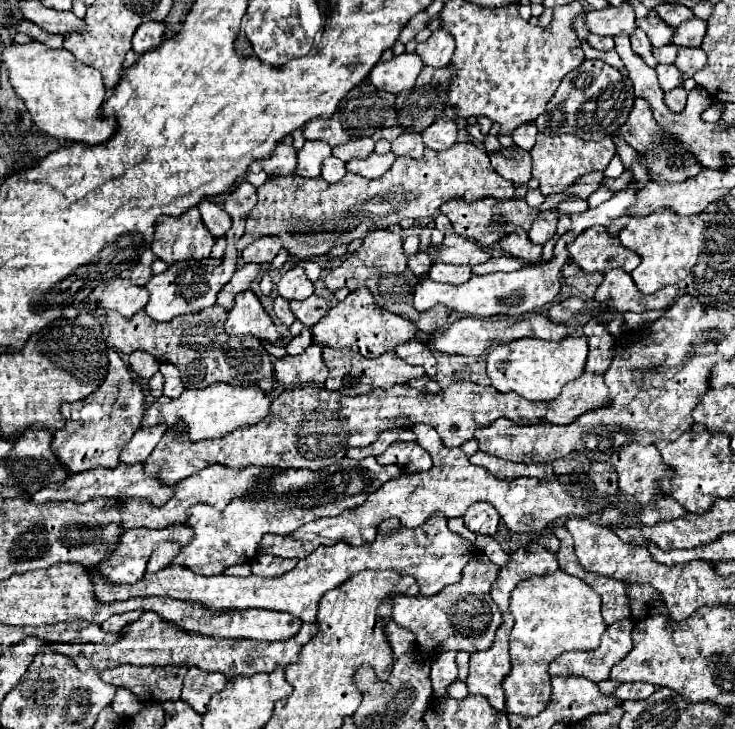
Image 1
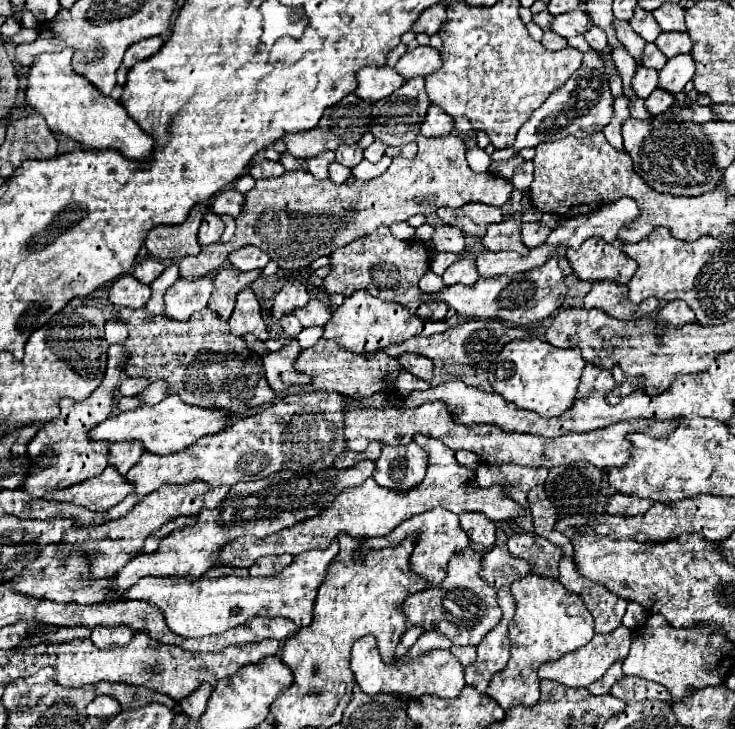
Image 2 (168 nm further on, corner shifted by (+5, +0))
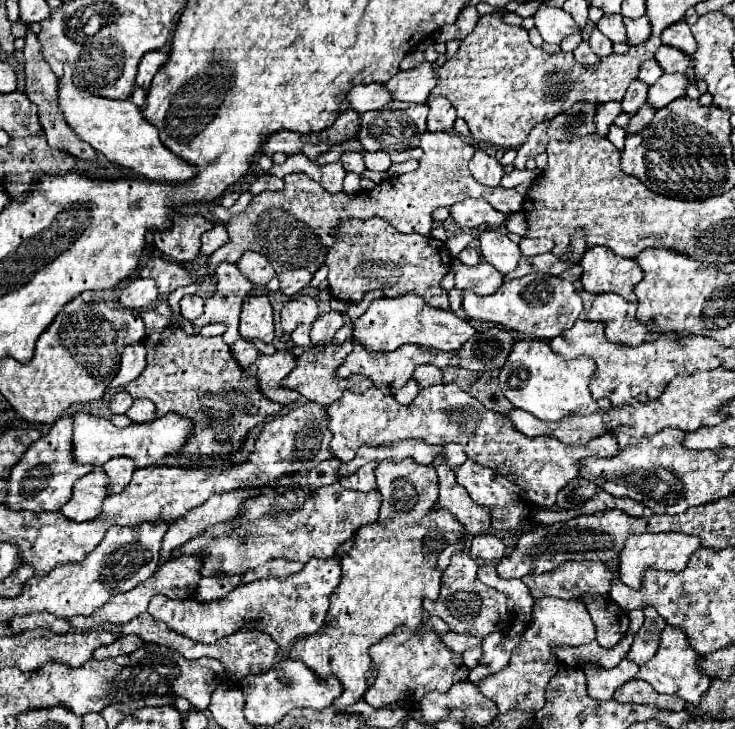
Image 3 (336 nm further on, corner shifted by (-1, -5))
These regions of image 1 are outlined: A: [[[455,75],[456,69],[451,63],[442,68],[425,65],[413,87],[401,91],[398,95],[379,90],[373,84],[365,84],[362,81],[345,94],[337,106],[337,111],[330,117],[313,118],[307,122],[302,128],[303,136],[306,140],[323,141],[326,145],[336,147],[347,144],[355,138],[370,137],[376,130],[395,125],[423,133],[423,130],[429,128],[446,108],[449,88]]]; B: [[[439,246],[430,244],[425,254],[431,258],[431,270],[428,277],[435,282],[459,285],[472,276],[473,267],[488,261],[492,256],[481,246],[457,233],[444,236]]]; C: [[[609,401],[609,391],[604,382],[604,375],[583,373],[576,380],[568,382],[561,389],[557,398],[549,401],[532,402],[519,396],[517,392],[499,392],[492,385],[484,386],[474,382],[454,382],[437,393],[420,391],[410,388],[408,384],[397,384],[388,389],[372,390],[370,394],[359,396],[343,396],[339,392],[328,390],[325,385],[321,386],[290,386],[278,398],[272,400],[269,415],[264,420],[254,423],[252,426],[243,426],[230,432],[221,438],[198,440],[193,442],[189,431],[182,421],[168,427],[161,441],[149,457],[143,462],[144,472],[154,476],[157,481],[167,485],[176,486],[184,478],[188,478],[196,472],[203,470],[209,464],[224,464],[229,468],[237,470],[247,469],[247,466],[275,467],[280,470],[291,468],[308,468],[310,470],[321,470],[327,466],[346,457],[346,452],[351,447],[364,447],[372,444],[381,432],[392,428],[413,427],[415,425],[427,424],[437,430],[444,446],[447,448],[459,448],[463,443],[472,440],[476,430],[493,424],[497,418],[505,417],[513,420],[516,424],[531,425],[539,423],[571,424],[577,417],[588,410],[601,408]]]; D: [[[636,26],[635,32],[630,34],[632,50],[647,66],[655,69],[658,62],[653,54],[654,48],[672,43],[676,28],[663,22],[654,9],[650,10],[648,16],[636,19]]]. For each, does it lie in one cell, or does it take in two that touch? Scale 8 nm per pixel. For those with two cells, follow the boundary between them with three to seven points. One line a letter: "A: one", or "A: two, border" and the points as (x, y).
A: two, border (397, 95), (395, 106), (398, 124)
B: two, border (437, 263), (439, 261), (451, 264), (469, 263), (473, 266)
C: one
D: two, border (637, 27), (648, 37), (653, 48)

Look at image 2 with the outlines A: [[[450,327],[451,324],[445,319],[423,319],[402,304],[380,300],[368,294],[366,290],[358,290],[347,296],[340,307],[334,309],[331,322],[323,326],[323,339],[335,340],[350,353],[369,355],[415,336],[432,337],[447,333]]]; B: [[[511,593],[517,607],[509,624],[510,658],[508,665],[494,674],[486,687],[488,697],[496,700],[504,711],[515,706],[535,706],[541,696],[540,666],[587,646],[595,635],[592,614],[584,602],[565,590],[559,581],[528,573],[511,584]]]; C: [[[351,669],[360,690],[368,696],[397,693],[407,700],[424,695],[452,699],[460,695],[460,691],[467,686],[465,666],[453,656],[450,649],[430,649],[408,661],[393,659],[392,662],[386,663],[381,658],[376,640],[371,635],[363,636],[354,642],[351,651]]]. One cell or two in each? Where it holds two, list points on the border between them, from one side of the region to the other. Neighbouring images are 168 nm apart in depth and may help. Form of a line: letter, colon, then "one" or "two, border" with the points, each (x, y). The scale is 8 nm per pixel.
A: one
B: one
C: one

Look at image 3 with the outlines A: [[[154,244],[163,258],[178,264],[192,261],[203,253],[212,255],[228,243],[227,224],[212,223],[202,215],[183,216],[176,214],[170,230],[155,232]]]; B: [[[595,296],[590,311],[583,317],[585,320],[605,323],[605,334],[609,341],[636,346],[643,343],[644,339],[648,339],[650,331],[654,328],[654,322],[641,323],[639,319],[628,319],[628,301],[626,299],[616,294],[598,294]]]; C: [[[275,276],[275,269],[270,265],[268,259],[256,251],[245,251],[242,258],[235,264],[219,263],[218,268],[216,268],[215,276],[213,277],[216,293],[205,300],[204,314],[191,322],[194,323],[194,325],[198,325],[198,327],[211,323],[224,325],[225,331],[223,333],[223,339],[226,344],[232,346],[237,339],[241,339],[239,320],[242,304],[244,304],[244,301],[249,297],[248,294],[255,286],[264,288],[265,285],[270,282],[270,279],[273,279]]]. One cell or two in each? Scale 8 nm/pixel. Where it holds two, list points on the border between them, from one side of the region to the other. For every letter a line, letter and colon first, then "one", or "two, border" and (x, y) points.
A: two, border (216, 223), (200, 236), (200, 252)
B: one
C: two, border (236, 263), (239, 270), (255, 285)

